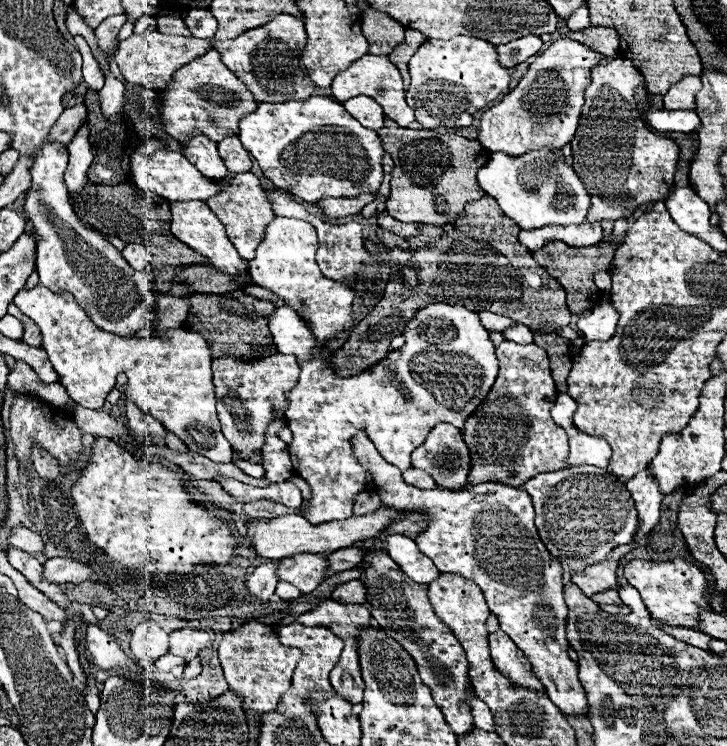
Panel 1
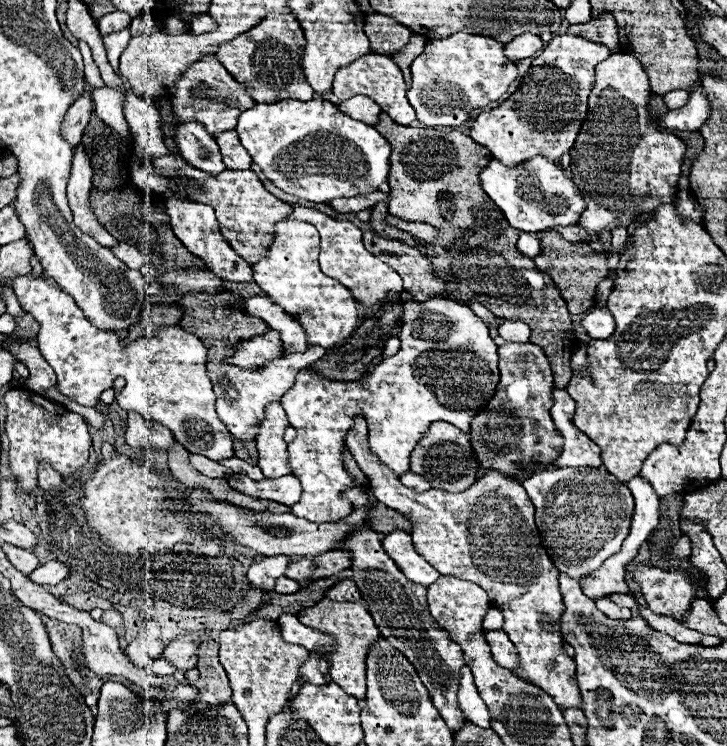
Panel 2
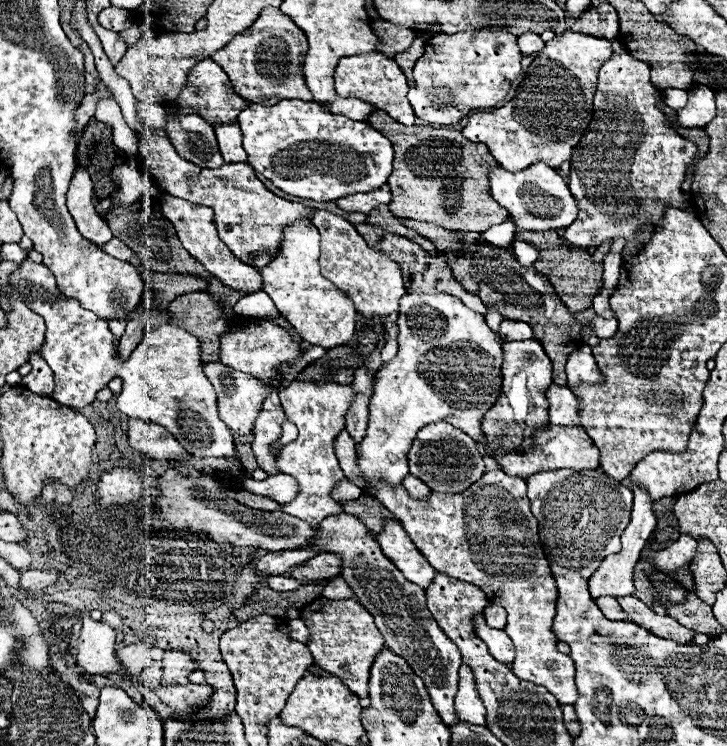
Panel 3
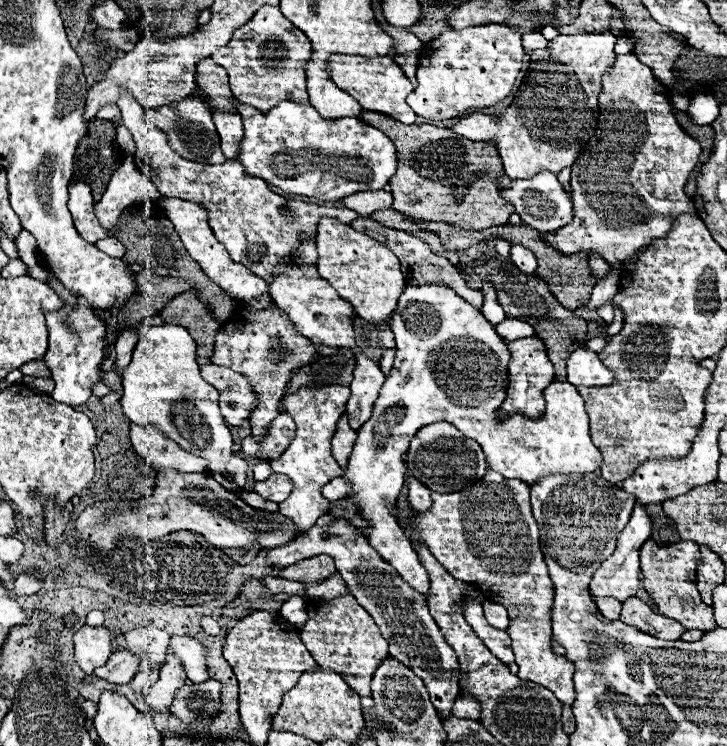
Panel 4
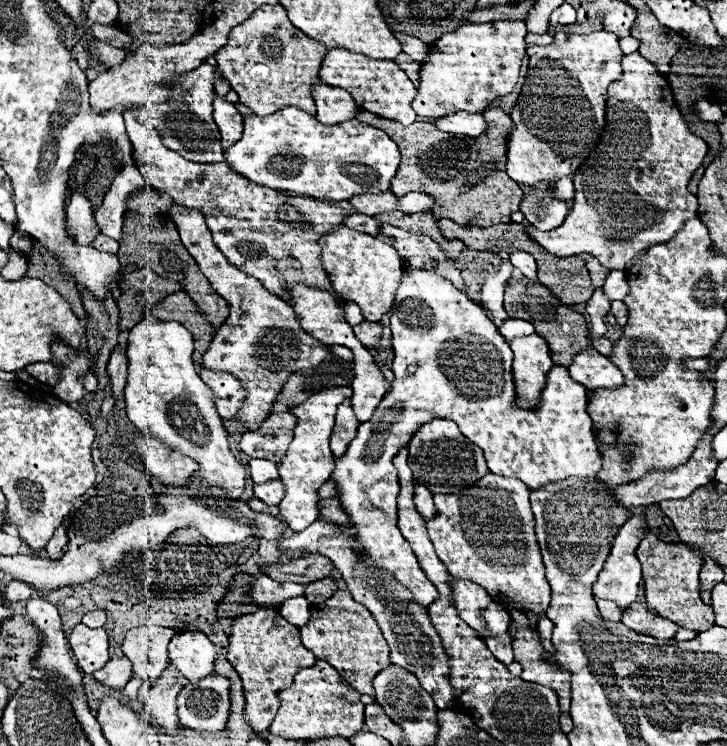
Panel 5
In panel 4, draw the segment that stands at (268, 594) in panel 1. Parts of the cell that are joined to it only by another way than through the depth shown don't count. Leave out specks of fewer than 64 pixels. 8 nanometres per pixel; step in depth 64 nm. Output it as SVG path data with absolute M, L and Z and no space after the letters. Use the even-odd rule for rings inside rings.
M322 516L310 530L300 534L296 540L288 542L286 546L268 550L266 562L272 568L284 568L318 554L330 554L336 560L336 570L346 580L350 594L358 600L360 606L364 606L372 614L372 618L380 626L382 636L390 642L390 656L406 664L416 676L424 680L426 690L432 696L432 704L442 718L452 716L452 704L460 692L458 658L452 646L442 636L438 624L430 616L424 596L420 596L418 590L406 584L400 574L386 560L380 558L380 554L370 546L368 538L364 538L364 532L360 528L352 526L344 518Z

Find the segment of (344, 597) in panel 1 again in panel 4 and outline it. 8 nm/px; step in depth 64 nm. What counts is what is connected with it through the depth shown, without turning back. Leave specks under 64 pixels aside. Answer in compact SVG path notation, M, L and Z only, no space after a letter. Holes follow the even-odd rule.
M330 576L330 578L326 578L324 582L310 586L310 588L306 590L306 594L308 594L308 598L312 598L312 600L320 600L320 598L322 598L322 600L332 600L332 596L336 598L336 596L348 594L348 588L346 588L346 584L344 584L344 580L342 580L340 576Z

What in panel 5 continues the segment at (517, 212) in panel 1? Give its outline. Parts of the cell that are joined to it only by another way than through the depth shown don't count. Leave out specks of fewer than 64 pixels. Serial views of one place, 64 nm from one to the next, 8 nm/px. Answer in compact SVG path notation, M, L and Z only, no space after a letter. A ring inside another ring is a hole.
M540 182L524 192L520 200L520 212L528 224L540 230L552 230L558 228L568 216L568 204L556 198L556 188L550 188L548 182Z

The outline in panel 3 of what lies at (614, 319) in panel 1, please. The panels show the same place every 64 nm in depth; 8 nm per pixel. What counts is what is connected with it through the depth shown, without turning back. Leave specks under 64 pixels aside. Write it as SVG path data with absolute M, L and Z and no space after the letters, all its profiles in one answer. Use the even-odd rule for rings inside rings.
M594 316L592 322L588 322L586 326L598 338L612 338L616 334L616 330L618 330L618 322L614 318L602 318L602 316Z

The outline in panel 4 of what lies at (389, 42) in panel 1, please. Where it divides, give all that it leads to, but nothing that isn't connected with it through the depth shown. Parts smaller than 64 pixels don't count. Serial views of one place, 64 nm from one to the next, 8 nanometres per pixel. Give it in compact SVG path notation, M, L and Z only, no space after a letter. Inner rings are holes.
M386 22L380 24L380 28L394 40L392 54L404 54L404 52L414 52L414 50L422 48L422 42L406 28L396 28L396 26L390 26Z

